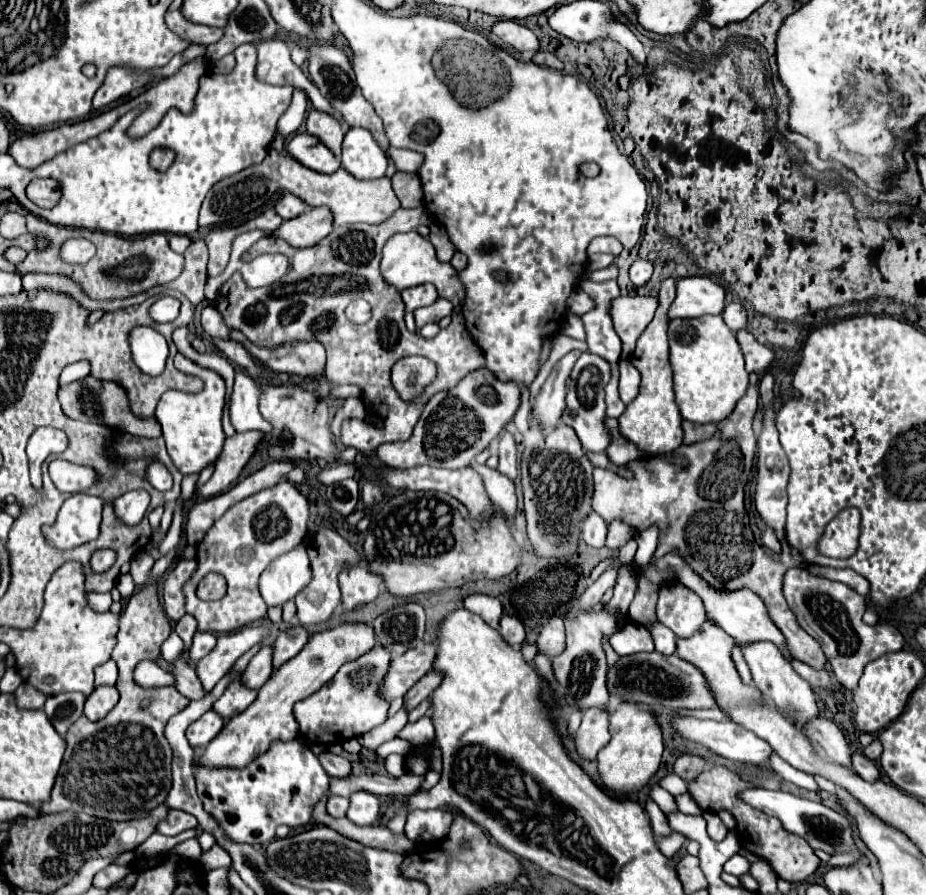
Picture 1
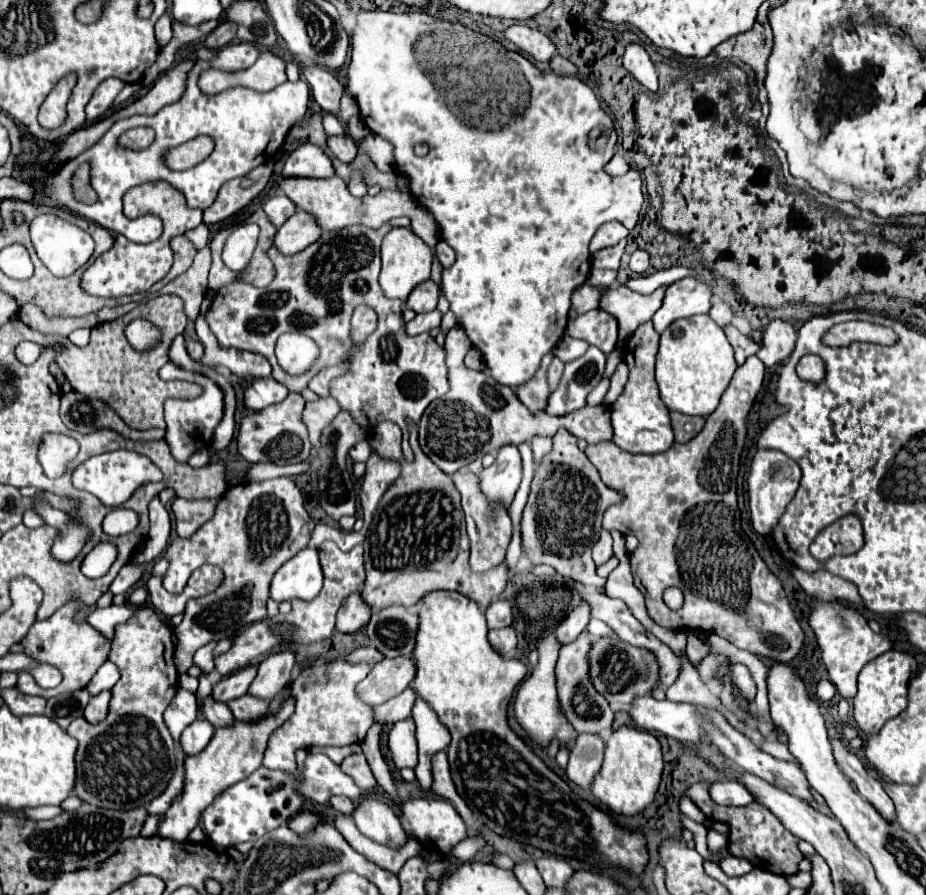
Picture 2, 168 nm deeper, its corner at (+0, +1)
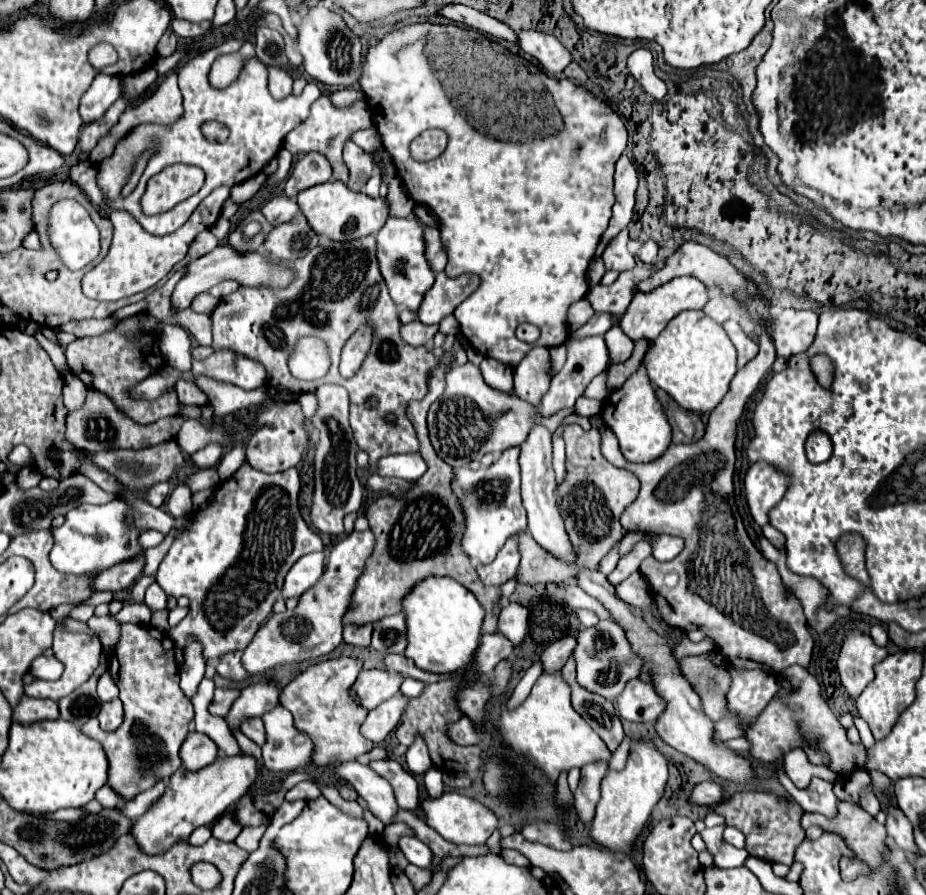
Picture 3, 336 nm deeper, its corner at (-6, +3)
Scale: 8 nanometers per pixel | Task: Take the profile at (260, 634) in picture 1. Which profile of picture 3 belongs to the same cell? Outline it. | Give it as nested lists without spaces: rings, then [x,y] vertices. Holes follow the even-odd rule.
[[[365,530],[365,532],[351,532],[331,548],[325,574],[319,578],[319,582],[313,588],[309,588],[299,598],[297,608],[269,616],[269,620],[259,628],[251,644],[245,648],[243,666],[247,668],[249,674],[259,676],[281,664],[319,658],[329,654],[335,646],[339,646],[339,642],[343,640],[341,620],[343,620],[343,614],[347,612],[351,592],[357,584],[357,578],[363,572],[365,560],[369,558],[373,544],[375,544],[373,534]]]

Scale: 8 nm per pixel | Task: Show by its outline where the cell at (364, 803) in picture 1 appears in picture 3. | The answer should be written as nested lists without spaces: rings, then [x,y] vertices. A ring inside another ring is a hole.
[[[401,838],[399,840],[399,848],[401,852],[407,856],[407,860],[419,868],[427,868],[431,870],[433,864],[433,852],[427,844],[423,844],[419,838]]]

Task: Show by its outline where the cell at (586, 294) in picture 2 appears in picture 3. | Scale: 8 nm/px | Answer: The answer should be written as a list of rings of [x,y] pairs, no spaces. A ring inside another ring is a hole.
[[[587,298],[575,302],[571,308],[569,308],[569,330],[575,332],[575,328],[581,328],[583,322],[587,322],[593,314],[593,308],[589,304]]]

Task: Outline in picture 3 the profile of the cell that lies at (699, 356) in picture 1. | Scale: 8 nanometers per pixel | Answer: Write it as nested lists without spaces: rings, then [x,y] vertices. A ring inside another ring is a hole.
[[[697,310],[675,316],[653,340],[643,356],[647,376],[653,386],[663,388],[681,408],[691,412],[711,412],[727,394],[729,382],[737,372],[737,352],[721,324]]]

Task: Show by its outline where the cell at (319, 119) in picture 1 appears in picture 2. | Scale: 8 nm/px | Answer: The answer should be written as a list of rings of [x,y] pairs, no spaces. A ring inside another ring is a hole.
[[[327,136],[327,148],[337,160],[341,160],[345,164],[353,162],[355,156],[357,156],[355,142],[347,136]]]

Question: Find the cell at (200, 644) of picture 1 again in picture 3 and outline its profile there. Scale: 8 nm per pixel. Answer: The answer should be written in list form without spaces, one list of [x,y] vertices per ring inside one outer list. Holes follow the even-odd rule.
[[[241,650],[225,654],[225,656],[219,660],[219,664],[215,666],[215,668],[217,668],[217,674],[221,674],[223,678],[235,680],[235,682],[247,680],[247,678],[249,678],[249,672],[243,668],[243,664],[241,664],[241,656],[243,656]]]

